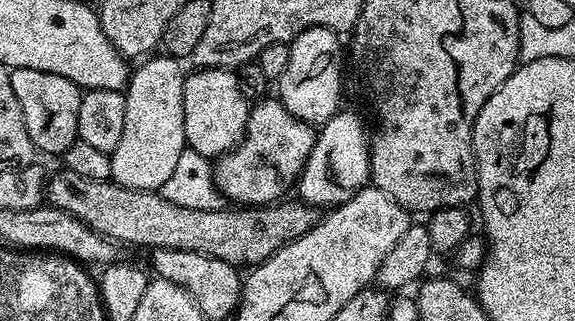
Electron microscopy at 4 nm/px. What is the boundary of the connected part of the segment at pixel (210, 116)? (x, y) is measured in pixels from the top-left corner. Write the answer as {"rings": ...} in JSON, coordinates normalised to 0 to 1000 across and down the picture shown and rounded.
{"rings":[[[343,215],[330,224],[318,271],[323,455],[365,495],[400,477],[426,430],[435,336],[435,305],[419,293],[419,243],[405,215]]]}

